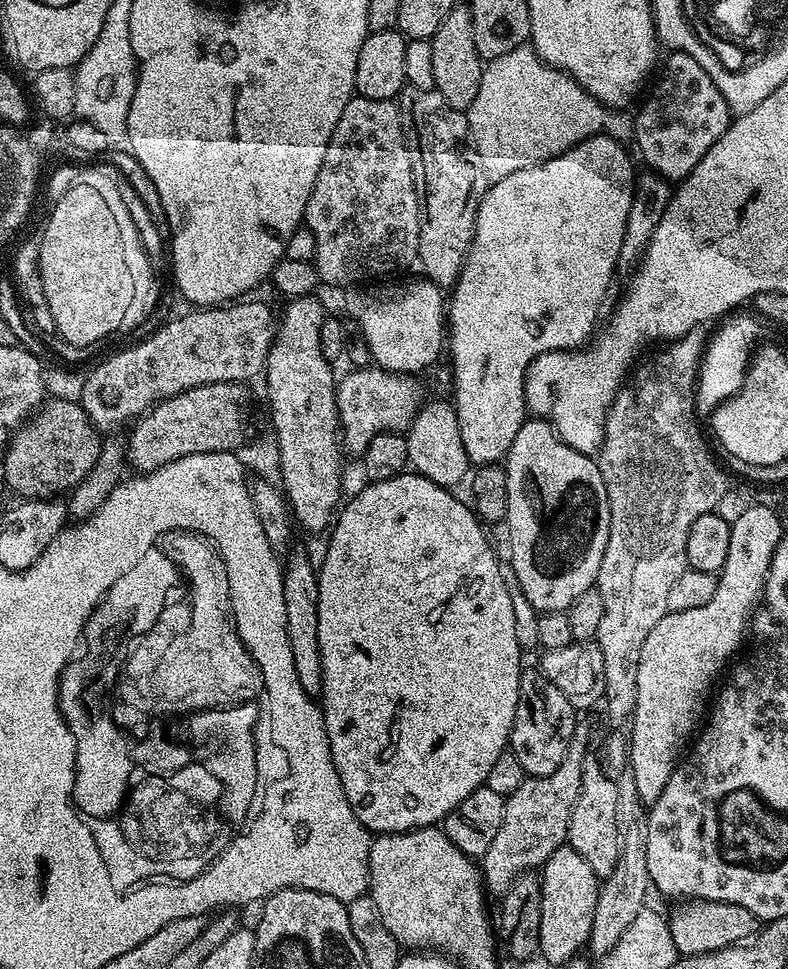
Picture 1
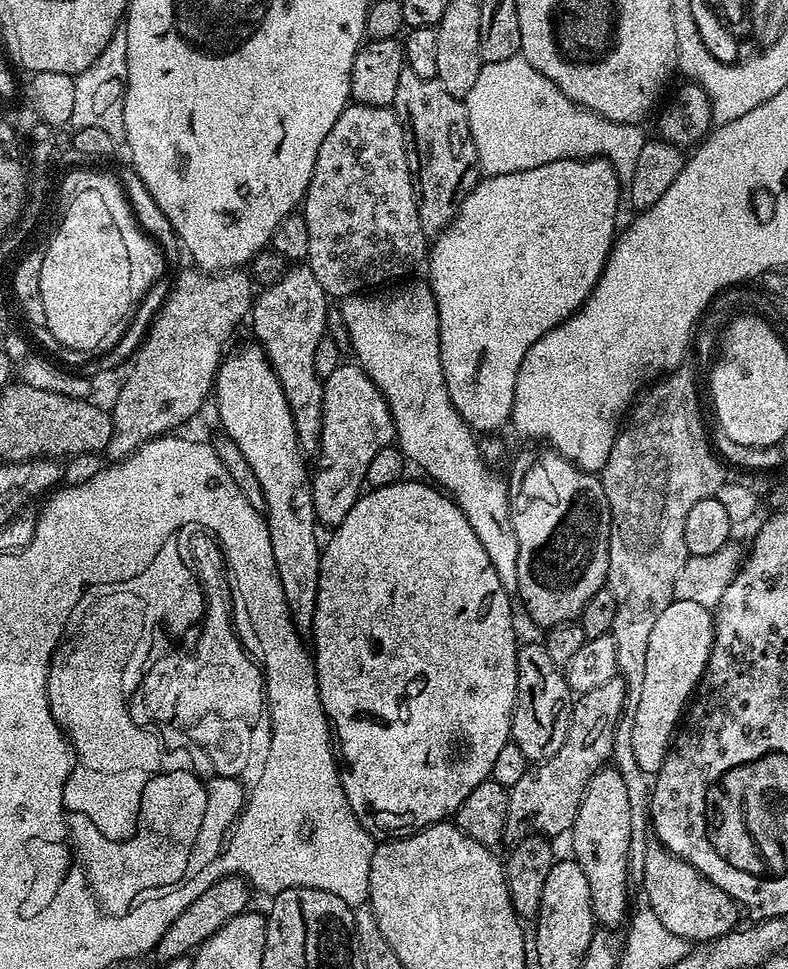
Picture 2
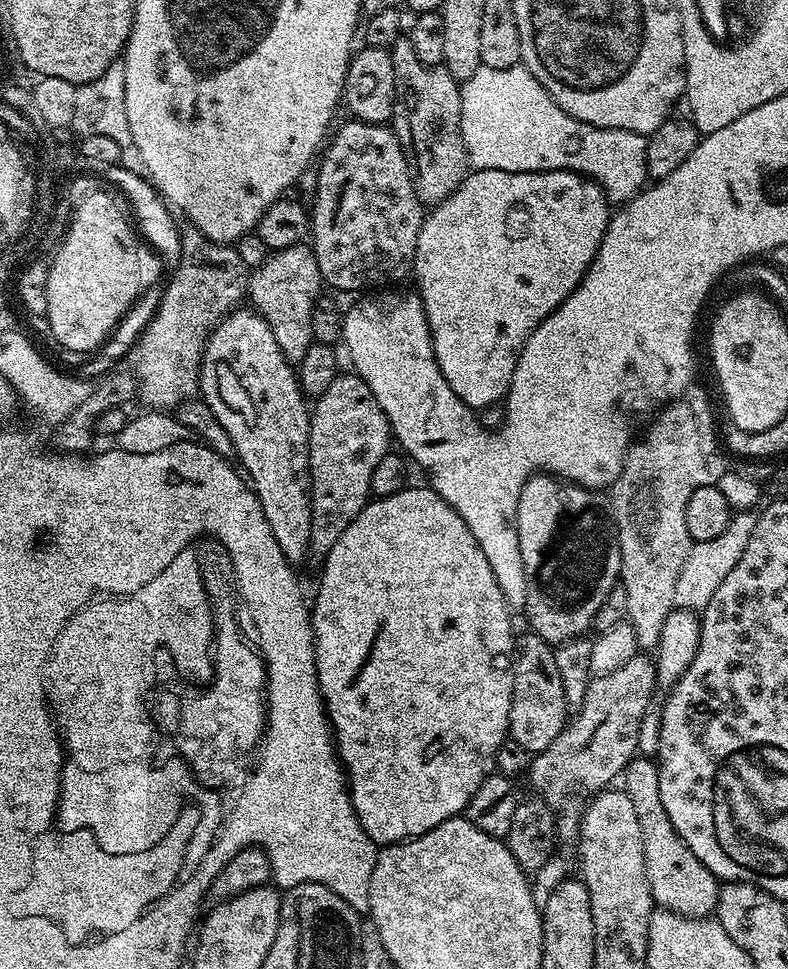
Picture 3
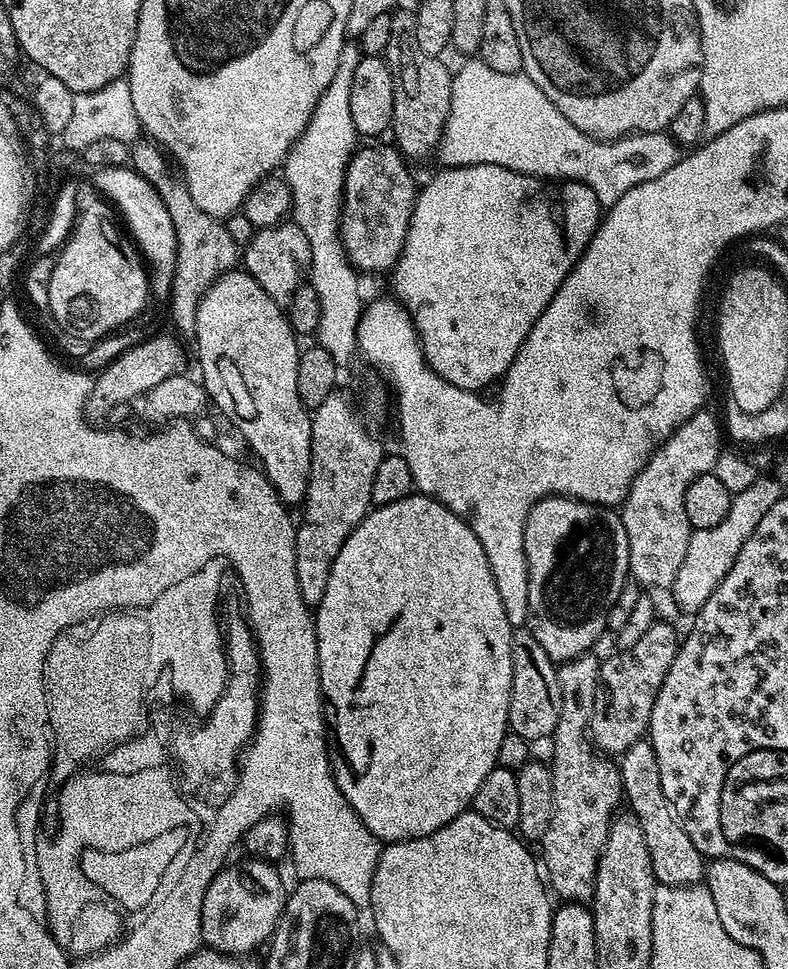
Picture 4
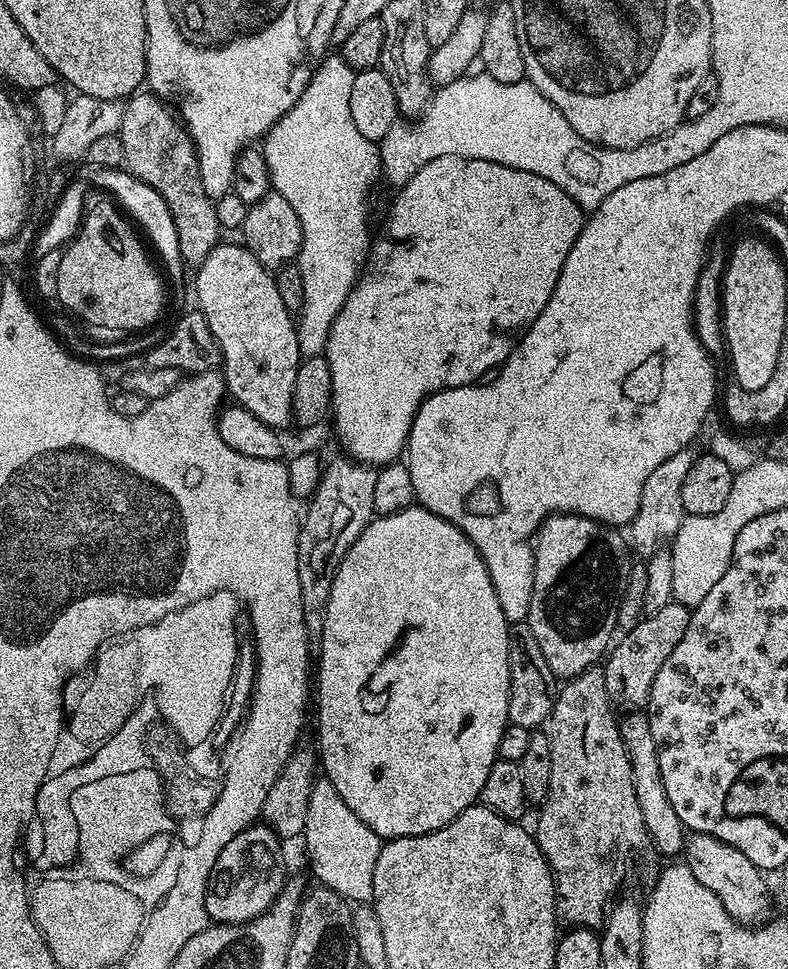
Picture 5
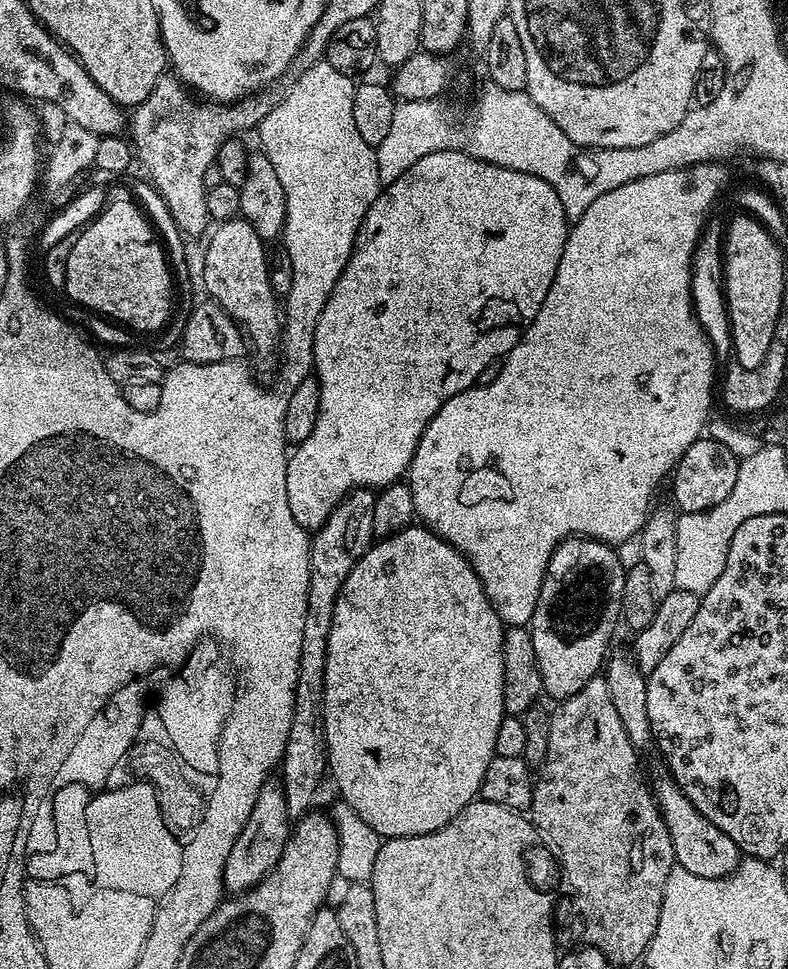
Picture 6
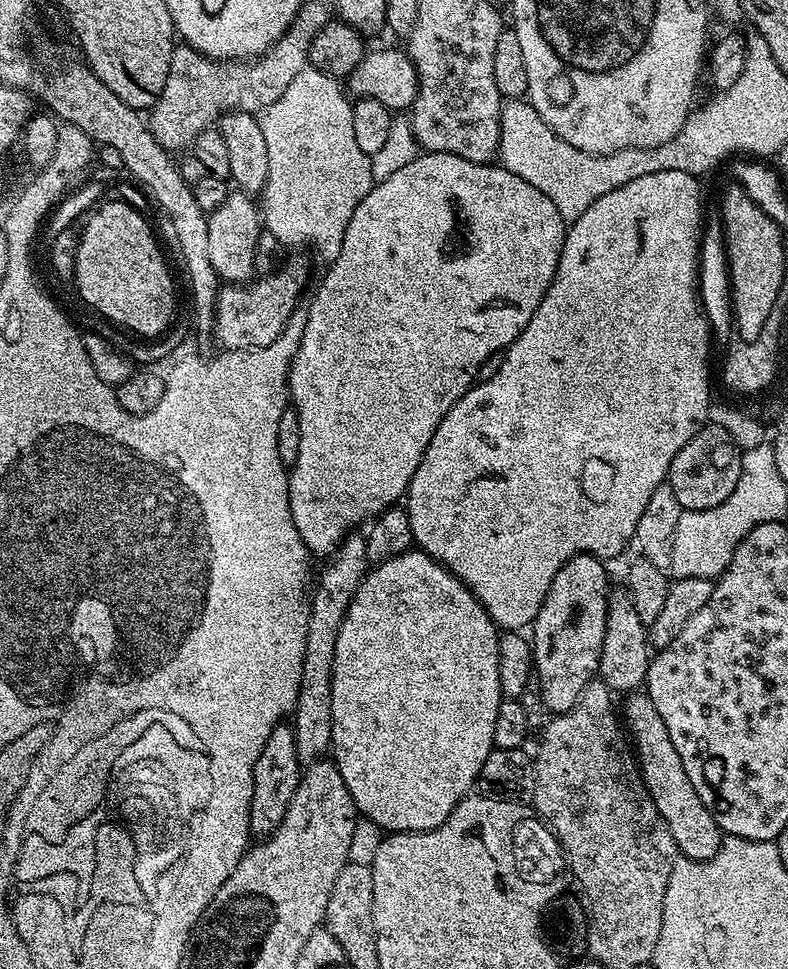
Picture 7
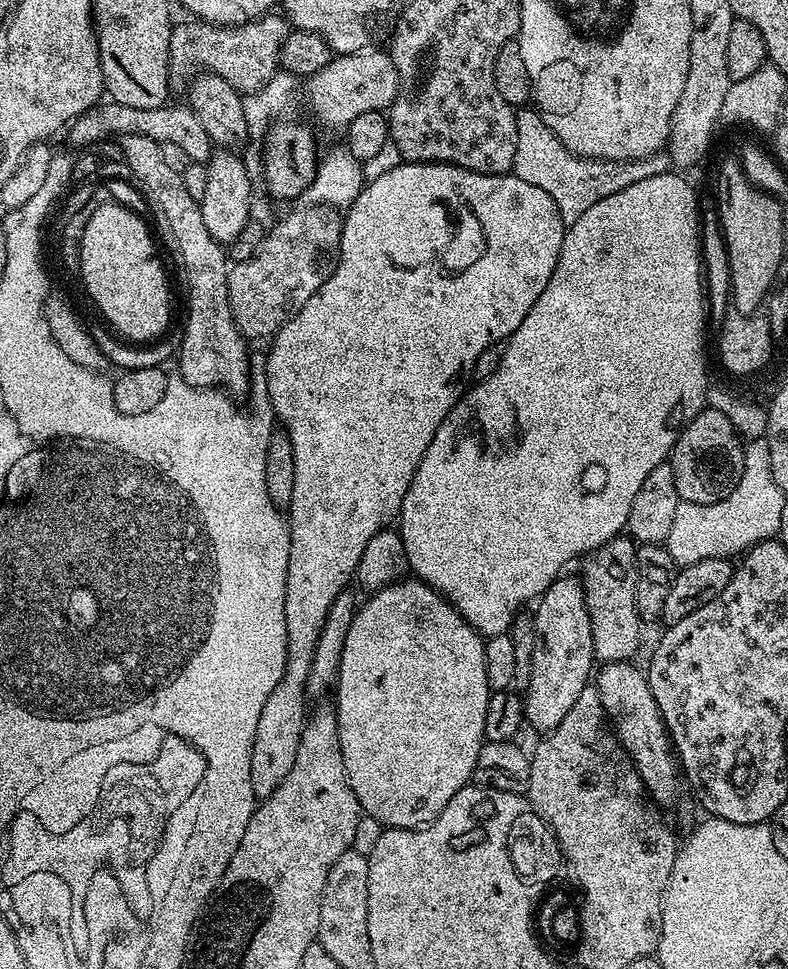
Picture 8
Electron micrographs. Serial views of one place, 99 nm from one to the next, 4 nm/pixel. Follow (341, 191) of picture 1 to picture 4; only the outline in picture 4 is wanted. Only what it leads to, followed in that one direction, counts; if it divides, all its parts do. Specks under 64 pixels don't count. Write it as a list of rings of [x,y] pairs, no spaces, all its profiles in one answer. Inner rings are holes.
[[[384,142],[373,143],[376,144],[373,148],[357,147],[348,163],[344,199],[340,206],[340,239],[353,268],[361,273],[391,273],[404,249],[416,205],[418,183],[408,169],[409,161],[395,147],[387,148],[380,143]]]

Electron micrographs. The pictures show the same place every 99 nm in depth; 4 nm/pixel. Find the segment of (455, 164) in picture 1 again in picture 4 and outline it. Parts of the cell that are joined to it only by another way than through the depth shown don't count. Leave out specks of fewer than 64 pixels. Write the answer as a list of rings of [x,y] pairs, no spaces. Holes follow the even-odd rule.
[[[396,10],[391,13],[390,42],[382,53],[388,62],[388,69],[394,78],[394,114],[392,115],[392,126],[390,136],[393,136],[395,147],[405,157],[413,161],[420,160],[437,151],[440,139],[446,126],[446,118],[450,114],[450,94],[452,93],[453,73],[439,60],[439,55],[433,54],[429,49],[418,46],[418,22],[415,11],[400,12]]]

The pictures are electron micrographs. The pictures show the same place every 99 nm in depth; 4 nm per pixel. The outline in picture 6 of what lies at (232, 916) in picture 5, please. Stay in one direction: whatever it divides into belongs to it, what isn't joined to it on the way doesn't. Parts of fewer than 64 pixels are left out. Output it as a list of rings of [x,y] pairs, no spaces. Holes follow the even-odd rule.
[[[270,778],[258,790],[258,798],[254,802],[254,810],[250,810],[250,818],[238,834],[234,846],[230,850],[230,858],[226,858],[224,867],[224,892],[239,894],[260,884],[282,858],[282,850],[290,835],[290,817],[287,812],[286,796],[279,779]]]

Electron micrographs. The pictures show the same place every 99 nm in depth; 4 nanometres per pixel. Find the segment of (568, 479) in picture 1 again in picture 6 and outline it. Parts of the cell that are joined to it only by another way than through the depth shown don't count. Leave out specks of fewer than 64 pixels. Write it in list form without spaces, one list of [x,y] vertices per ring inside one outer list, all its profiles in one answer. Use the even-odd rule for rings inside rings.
[[[569,536],[567,540],[562,541],[550,558],[548,569],[544,575],[542,582],[542,590],[538,598],[538,606],[532,615],[530,631],[534,638],[534,654],[538,654],[538,670],[542,670],[542,682],[544,683],[544,692],[552,695],[556,702],[570,698],[574,694],[578,694],[578,690],[582,690],[582,686],[586,686],[586,682],[590,682],[596,676],[601,675],[602,669],[606,664],[606,657],[609,655],[608,643],[612,640],[612,635],[616,632],[616,624],[621,623],[620,603],[622,602],[622,586],[624,585],[624,574],[626,564],[620,561],[620,556],[615,547],[611,544],[604,544],[600,540],[591,540],[589,536]]]

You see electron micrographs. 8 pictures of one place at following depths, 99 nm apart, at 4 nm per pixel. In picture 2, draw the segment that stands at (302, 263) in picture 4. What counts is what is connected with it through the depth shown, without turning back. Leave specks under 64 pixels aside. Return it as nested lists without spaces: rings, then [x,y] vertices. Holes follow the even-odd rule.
[[[307,266],[289,267],[278,282],[267,285],[261,292],[264,293],[255,297],[250,313],[252,332],[260,339],[257,340],[259,347],[263,348],[276,377],[282,382],[300,447],[305,453],[312,454],[319,449],[322,438],[324,397],[324,381],[314,368],[314,354],[318,342],[322,342],[327,333],[330,298]]]

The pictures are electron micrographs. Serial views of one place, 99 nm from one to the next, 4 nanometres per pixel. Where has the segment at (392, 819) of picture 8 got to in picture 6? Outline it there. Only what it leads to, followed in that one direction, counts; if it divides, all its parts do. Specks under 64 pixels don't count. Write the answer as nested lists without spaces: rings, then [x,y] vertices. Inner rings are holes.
[[[409,526],[395,532],[393,536],[385,536],[377,539],[368,551],[362,554],[362,558],[350,570],[342,590],[338,594],[338,602],[334,606],[334,622],[330,622],[330,638],[326,642],[326,682],[324,683],[324,733],[326,734],[326,750],[328,751],[328,772],[330,780],[336,783],[336,788],[340,791],[339,799],[352,807],[354,814],[366,822],[382,838],[393,836],[417,836],[418,834],[430,834],[446,822],[450,822],[465,806],[471,804],[480,795],[482,778],[486,778],[486,766],[497,756],[494,742],[498,739],[498,726],[502,726],[502,718],[506,715],[504,711],[504,667],[502,666],[502,638],[506,625],[501,620],[500,615],[494,610],[478,574],[474,574],[472,563],[465,558],[454,546],[450,546],[440,536],[434,535],[430,529],[423,526]]]

